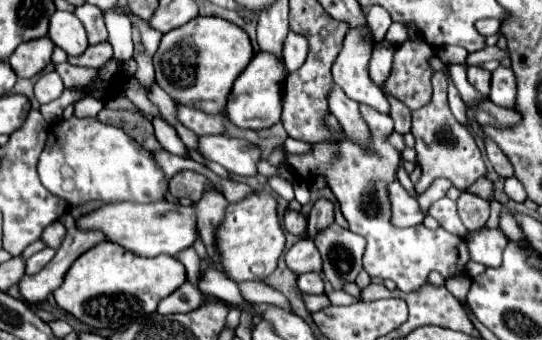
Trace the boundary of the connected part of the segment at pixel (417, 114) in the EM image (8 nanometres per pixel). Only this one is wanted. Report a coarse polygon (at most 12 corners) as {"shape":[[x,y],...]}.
{"shape":[[447,74],[413,112],[421,194],[435,178],[465,190],[487,168],[447,104]]}

